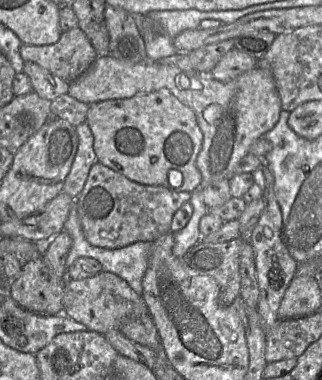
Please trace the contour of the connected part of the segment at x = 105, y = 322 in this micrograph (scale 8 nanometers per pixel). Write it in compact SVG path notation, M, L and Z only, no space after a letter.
M105 271L84 279L69 279L65 285L62 314L82 323L87 330L103 335L111 329L119 328L127 318L150 315L142 297L125 280Z

